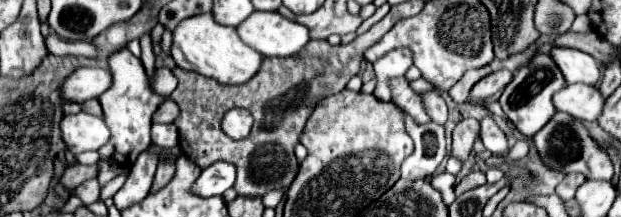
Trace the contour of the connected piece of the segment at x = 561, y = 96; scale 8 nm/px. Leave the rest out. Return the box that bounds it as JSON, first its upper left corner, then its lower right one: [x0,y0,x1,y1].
[553,84,605,122]

